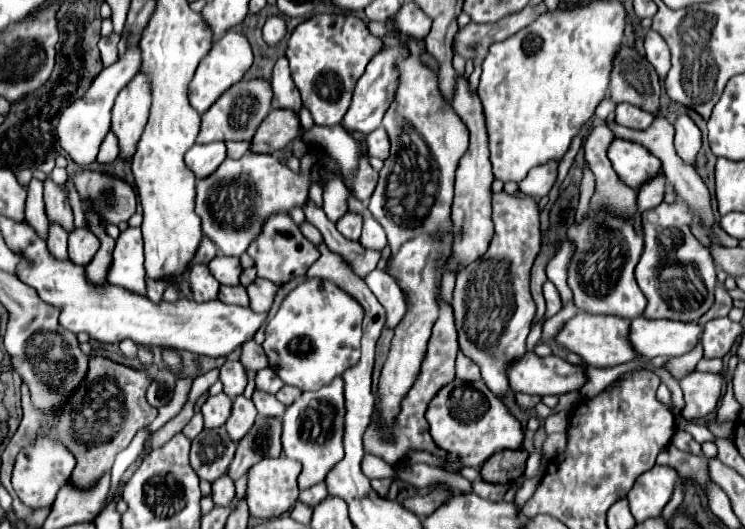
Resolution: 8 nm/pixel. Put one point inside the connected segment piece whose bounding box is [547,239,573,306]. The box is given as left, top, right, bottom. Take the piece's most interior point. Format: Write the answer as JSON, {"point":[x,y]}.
{"point":[556,269]}

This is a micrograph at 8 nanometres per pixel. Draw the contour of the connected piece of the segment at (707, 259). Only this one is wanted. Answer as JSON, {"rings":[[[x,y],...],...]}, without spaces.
{"rings":[[[683,202],[675,204],[659,204],[657,208],[645,210],[641,214],[643,230],[645,230],[645,250],[643,256],[635,268],[635,278],[641,288],[641,292],[647,298],[647,308],[643,312],[645,318],[667,318],[667,320],[679,320],[679,322],[695,322],[699,320],[715,302],[715,284],[717,284],[717,270],[715,262],[711,258],[711,252],[691,234],[689,224],[693,216]]]}

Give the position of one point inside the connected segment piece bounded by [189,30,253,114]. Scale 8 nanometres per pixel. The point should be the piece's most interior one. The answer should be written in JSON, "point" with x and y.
{"point":[230,57]}

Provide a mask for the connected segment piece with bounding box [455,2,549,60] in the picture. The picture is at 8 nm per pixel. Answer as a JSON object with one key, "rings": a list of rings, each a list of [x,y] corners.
{"rings":[[[541,2],[541,4],[527,4],[523,10],[509,14],[507,18],[501,18],[499,22],[489,22],[489,24],[471,22],[463,30],[459,28],[459,32],[455,34],[457,52],[467,60],[469,58],[483,60],[493,42],[501,42],[507,36],[519,32],[521,28],[529,26],[535,18],[539,18],[545,12],[549,12],[549,10],[547,10],[545,2]]]}

